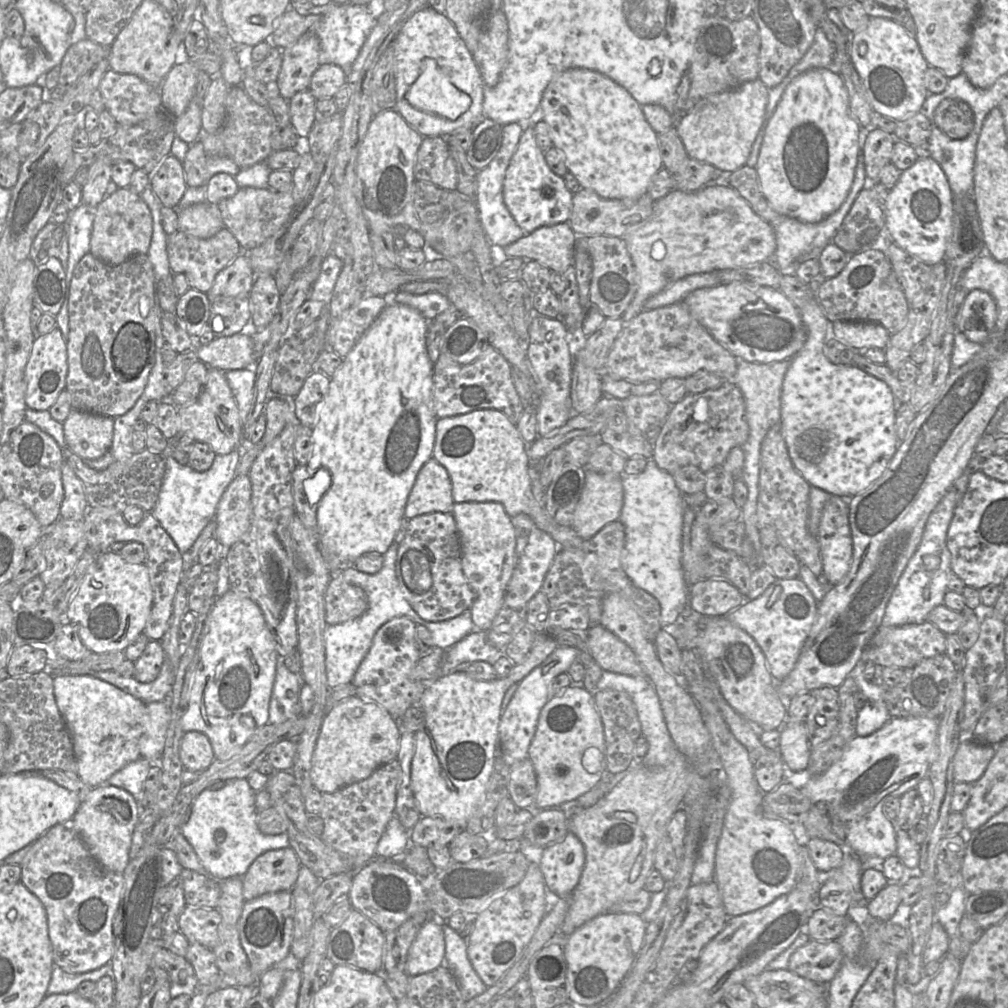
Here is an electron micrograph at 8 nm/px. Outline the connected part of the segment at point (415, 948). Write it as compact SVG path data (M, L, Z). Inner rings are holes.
M433 916L421 926L412 942L405 972L409 976L416 976L433 971L444 964L444 955L443 922Z

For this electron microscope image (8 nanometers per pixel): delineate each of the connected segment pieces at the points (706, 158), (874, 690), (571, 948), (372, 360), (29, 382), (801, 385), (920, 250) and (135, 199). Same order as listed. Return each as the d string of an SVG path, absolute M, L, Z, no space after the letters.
M757 78L701 99L676 125L688 156L725 174L744 166L764 121L768 97L769 88Z
M860 658L849 676L853 678L860 692L866 697L866 704L858 711L856 735L868 736L883 727L892 717L884 701L884 684L873 684L864 678L865 664Z
M608 912L578 927L563 947L570 1004L598 1006L619 987L643 946L647 922L635 913Z
M389 302L377 316L367 331L360 337L351 351L343 358L342 364L330 378L329 391L320 407L316 424L313 428L313 453L307 464L310 478L314 478L320 469L326 469L331 475L331 485L317 504L318 542L327 547L329 552L335 552L348 565L364 553L377 552L385 554L395 540L399 529L409 493L414 485L421 467L433 457L436 440L437 417L433 407L433 369L426 347L426 335L429 321L415 308Z
M58 327L34 340L29 360L26 364L26 407L33 410L49 410L58 395L66 389L68 374L67 343Z
M818 301L804 304L799 311L807 337L801 350L791 359L783 380L781 393L783 437L795 469L811 486L849 500L879 479L895 455L901 442L895 427L898 402L884 381L856 365L833 364L825 355L825 345L827 340L836 337L845 344L863 351L868 348L885 349L890 333L877 322L831 322Z
M932 157L918 158L910 168L901 172L898 182L889 190L884 206L888 238L928 265L940 263L945 257L947 244L953 231L953 197L948 179L940 164Z
M118 188L97 206L90 253L109 265L119 265L134 255L147 254L152 233L153 218L142 197L128 188Z

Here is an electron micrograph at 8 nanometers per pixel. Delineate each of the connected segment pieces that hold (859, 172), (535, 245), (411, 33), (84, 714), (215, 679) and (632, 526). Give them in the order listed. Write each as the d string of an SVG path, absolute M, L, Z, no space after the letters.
M862 126L860 127L858 138L859 156L855 169L853 184L845 201L834 213L817 223L806 223L787 216L778 216L776 219L770 222L774 229L776 238L776 250L770 262L772 262L782 273L791 271L799 262L805 260L806 258L818 257L823 248L830 241L832 241L835 233L842 227L843 220L852 207L860 191L864 187L868 186L869 181L865 174L865 163L863 157L863 148L868 132L868 128Z
M569 222L544 226L503 248L508 258L535 260L563 274L573 265L577 235Z
M430 6L415 12L389 44L394 55L395 110L423 137L448 137L458 128L473 130L484 118L484 81L472 53L453 23Z
M89 674L55 675L54 695L56 704L71 736L78 764L78 775L92 788L107 785L109 778L138 759L146 759L150 766L161 767L166 734L171 720L170 697L158 702L144 702L120 688Z
M232 589L216 598L208 617L208 631L202 641L200 659L189 688L188 705L182 717L184 733L204 733L211 742L215 758L230 759L259 728L269 722L269 705L278 658L273 637L257 603Z
M649 459L644 471L638 475L621 474L624 499L619 521L625 527L623 569L632 583L653 595L660 603L662 627L672 625L689 603L689 588L682 566L682 527L685 507L701 507L708 501L704 491L684 495L677 488L670 473L660 469L655 460Z

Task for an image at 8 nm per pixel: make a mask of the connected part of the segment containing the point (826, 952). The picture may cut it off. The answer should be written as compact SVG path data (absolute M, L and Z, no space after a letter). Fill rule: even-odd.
M810 939L790 956L787 969L816 983L828 984L839 971L843 957L837 941Z

